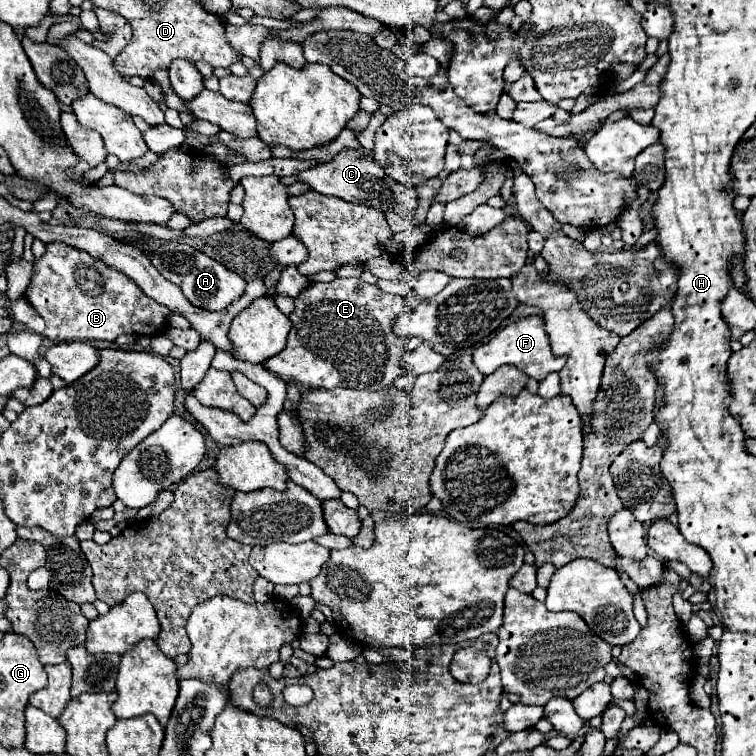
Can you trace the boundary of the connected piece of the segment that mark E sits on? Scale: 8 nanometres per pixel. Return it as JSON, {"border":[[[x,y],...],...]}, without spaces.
{"border":[[[336,277],[330,283],[312,283],[308,289],[304,289],[294,299],[294,311],[290,313],[292,331],[288,337],[288,345],[284,347],[284,351],[262,363],[266,371],[288,381],[290,391],[284,403],[284,411],[298,413],[298,403],[306,389],[334,389],[334,387],[352,387],[368,391],[388,389],[400,375],[408,371],[404,369],[404,357],[422,343],[420,337],[396,337],[396,333],[392,333],[394,317],[398,317],[400,313],[408,313],[404,297],[384,293],[376,285],[368,285],[358,277],[350,279]]]}

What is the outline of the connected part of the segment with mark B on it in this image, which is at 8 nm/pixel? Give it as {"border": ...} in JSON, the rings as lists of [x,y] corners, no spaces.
{"border":[[[48,243],[46,253],[34,265],[32,281],[24,295],[46,321],[44,337],[56,343],[64,341],[116,341],[118,335],[158,335],[168,327],[170,309],[144,297],[142,289],[124,273],[108,269],[92,255],[64,245]]]}

